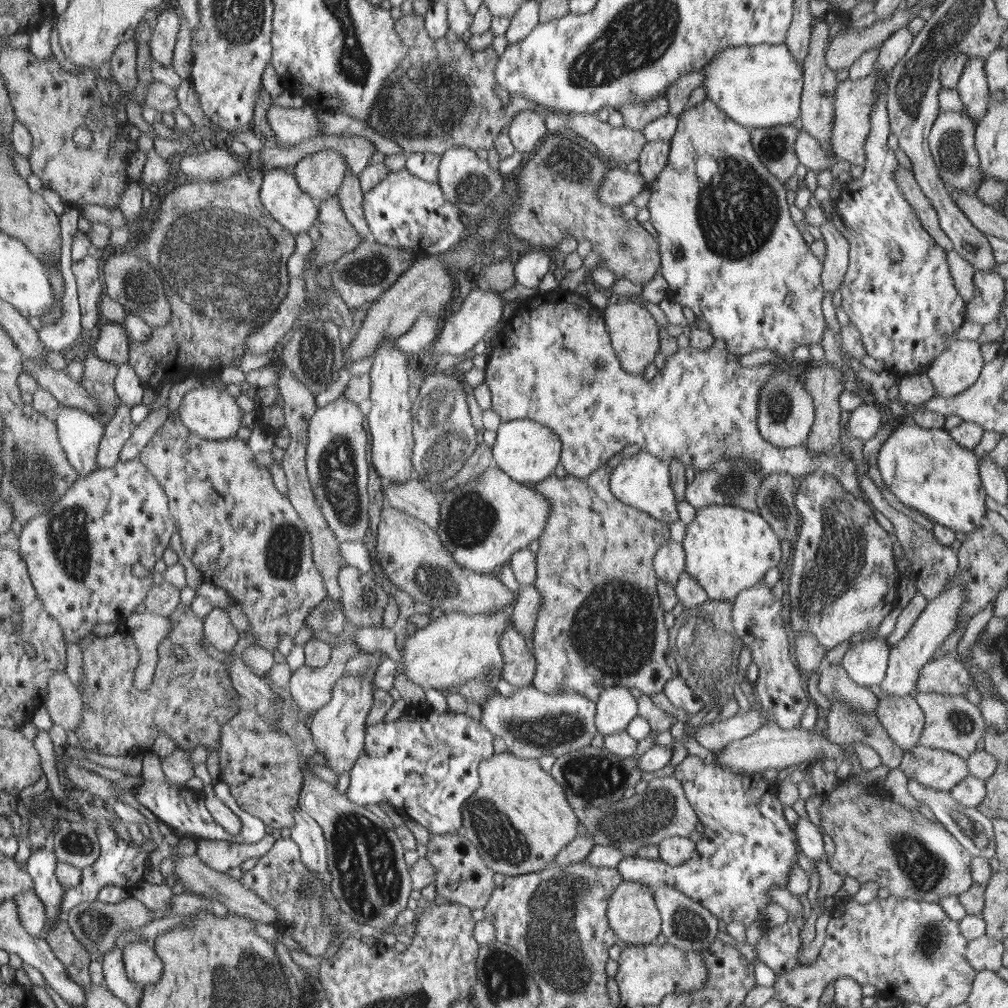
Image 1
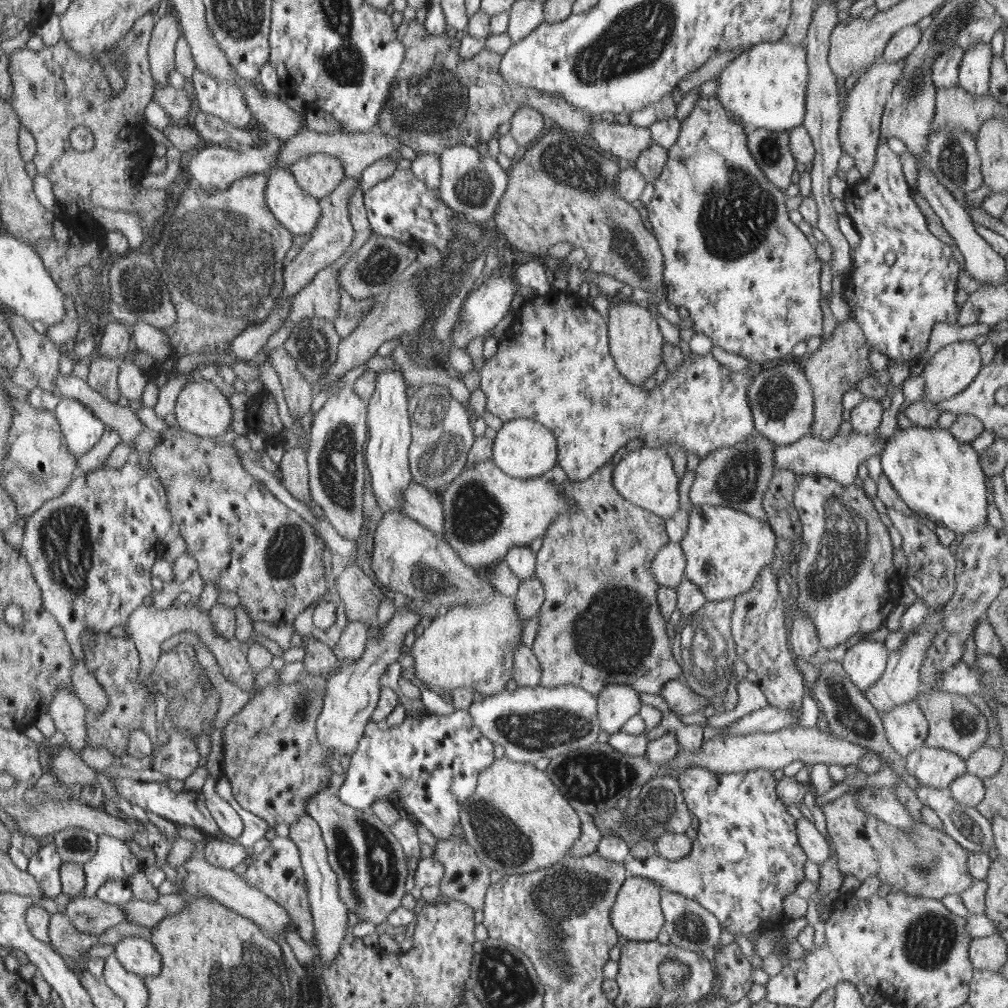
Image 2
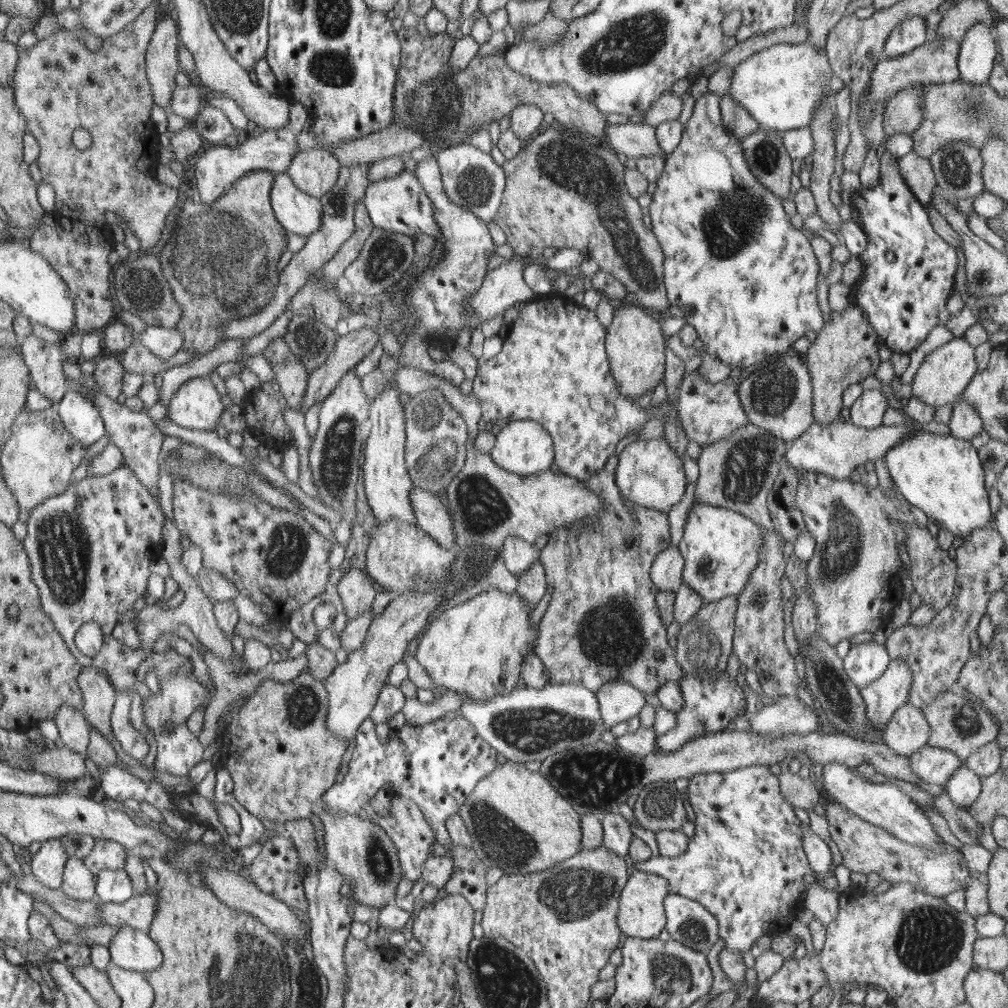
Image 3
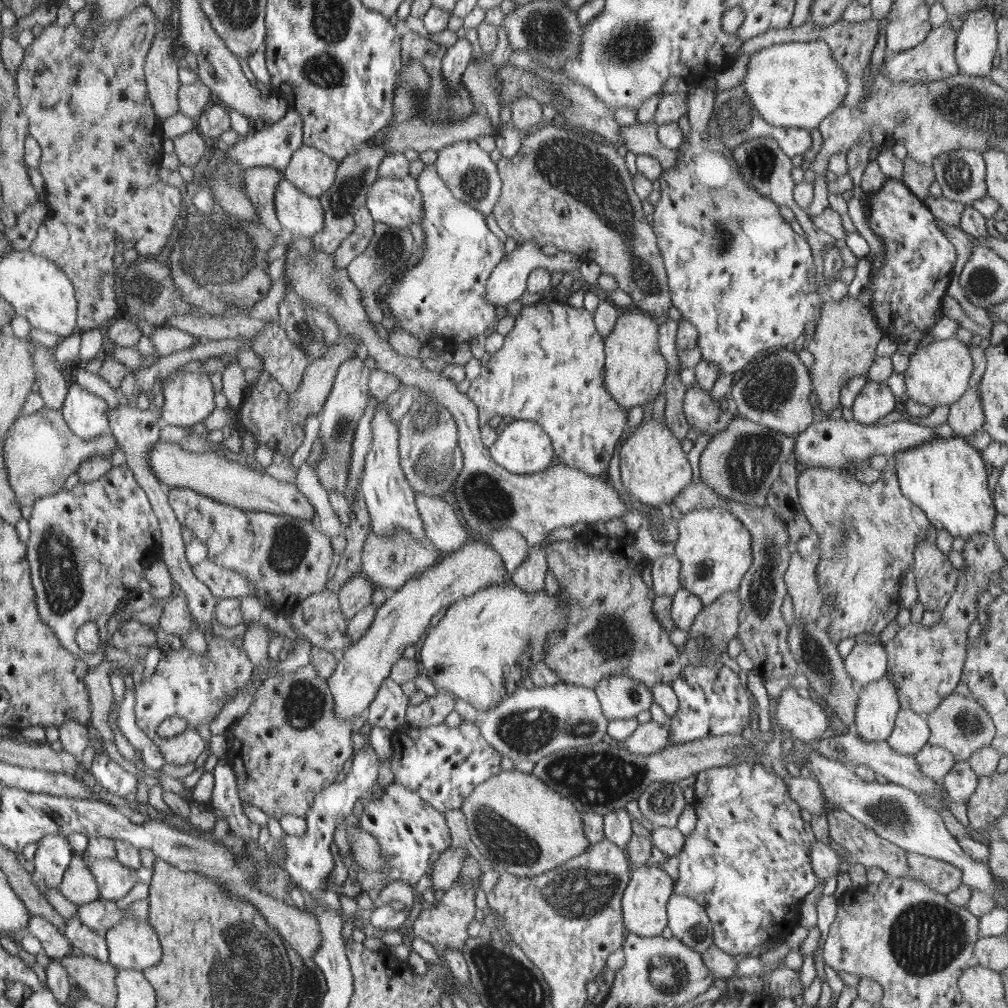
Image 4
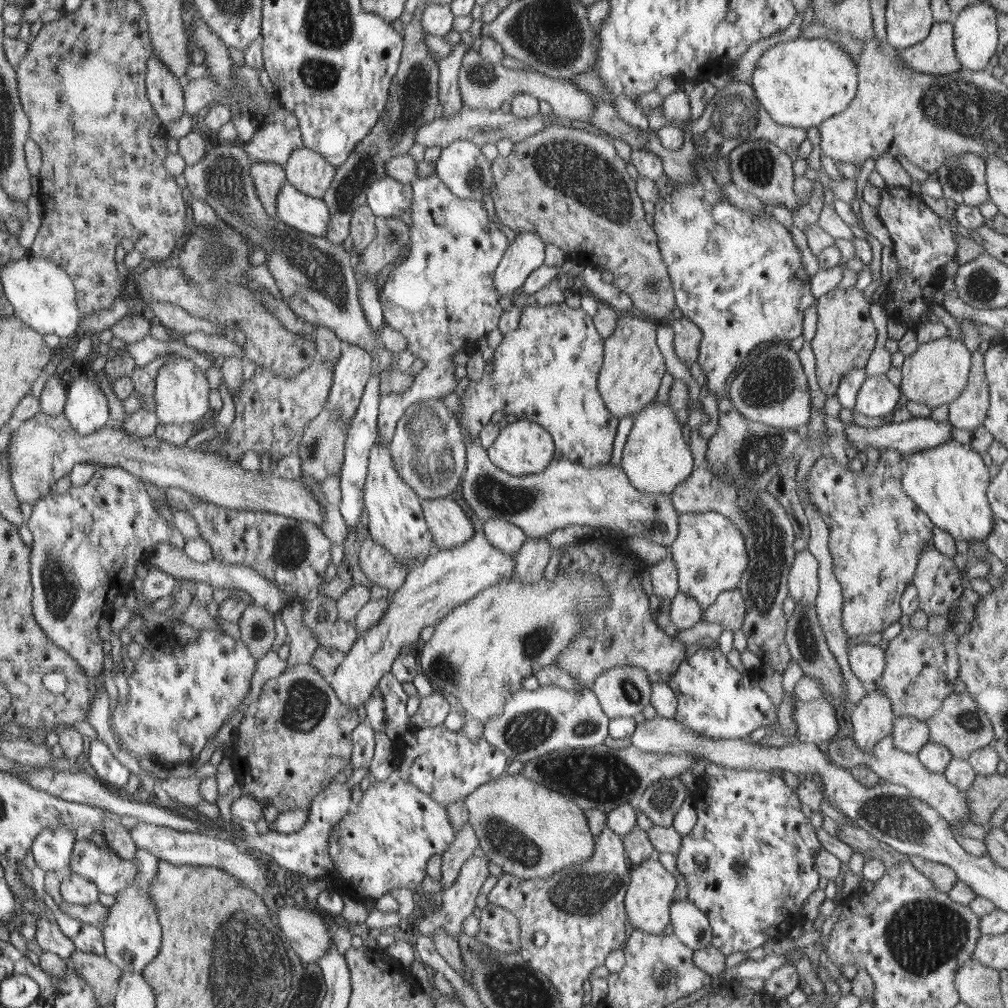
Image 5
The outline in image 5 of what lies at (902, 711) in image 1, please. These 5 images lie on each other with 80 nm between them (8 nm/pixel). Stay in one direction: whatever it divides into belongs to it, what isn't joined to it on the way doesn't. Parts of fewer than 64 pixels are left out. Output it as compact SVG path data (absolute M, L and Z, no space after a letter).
M909 715L896 716L892 720L891 738L897 750L913 754L928 742L927 725Z

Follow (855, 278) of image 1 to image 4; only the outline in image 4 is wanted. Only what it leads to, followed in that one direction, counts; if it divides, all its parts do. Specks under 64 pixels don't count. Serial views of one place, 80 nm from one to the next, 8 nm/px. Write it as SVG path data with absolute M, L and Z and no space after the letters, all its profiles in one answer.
M885 179L881 188L876 191L872 191L868 195L864 193L863 195L863 207L868 217L869 228L873 231L873 234L879 236L881 240L881 266L877 266L873 271L869 279L869 284L865 287L869 288L871 291L871 296L869 296L869 302L871 303L870 312L875 320L876 326L883 336L889 336L896 343L900 340L920 340L924 335L939 321L943 315L940 310L940 303L942 297L945 295L947 285L952 276L953 264L955 264L956 252L954 246L945 238L945 235L937 228L936 222L934 221L934 216L925 208L925 205L919 200L911 191L901 182L895 181L893 179Z

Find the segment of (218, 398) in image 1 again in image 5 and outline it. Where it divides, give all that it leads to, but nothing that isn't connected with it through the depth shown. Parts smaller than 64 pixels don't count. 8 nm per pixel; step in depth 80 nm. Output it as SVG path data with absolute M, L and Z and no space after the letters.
M171 354L158 370L155 377L153 400L158 423L162 424L183 424L196 422L209 411L207 406L207 380L197 370L193 362L187 358L180 358L179 355Z

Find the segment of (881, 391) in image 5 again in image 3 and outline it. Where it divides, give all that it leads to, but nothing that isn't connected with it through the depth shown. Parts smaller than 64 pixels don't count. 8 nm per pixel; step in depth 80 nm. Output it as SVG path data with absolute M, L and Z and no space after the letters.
M877 389L864 390L850 406L851 424L861 429L873 429L882 425L887 401Z

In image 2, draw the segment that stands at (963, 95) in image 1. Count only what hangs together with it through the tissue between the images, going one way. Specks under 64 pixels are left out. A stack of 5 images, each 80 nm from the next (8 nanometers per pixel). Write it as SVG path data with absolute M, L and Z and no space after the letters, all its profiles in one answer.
M976 42L966 48L958 66L958 87L975 97L988 94L988 76L991 57L989 44Z

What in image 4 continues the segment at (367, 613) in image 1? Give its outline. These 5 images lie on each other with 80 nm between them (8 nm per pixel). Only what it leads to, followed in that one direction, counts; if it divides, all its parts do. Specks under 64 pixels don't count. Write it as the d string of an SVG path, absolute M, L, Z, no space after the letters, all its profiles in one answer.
M351 577L338 590L338 603L343 618L350 619L356 612L370 604L370 581Z

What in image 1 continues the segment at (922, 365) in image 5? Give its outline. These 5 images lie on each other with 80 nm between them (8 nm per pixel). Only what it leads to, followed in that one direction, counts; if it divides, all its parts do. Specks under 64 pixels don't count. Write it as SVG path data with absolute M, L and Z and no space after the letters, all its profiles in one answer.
M951 340L945 351L937 356L937 359L924 370L927 378L931 381L935 396L950 397L967 390L978 377L983 367L980 346L977 341Z

